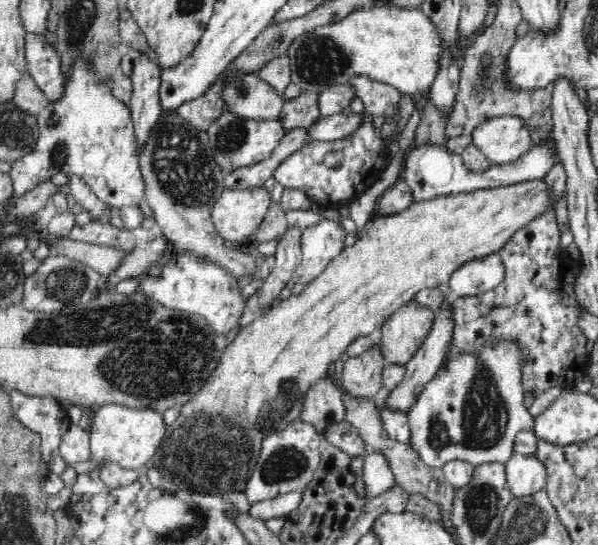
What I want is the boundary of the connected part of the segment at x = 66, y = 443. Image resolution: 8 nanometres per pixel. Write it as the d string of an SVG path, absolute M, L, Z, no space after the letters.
M69 423L58 445L59 456L67 466L87 461L90 458L90 434L88 429L82 429L77 423Z

